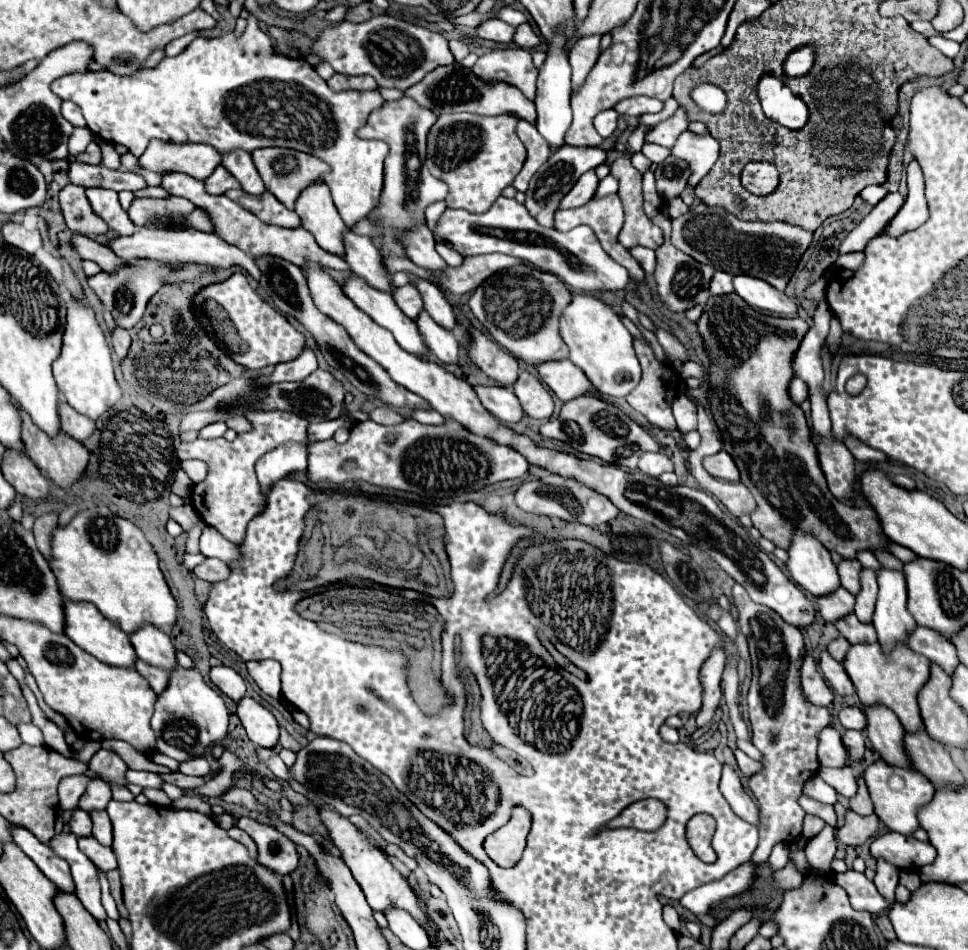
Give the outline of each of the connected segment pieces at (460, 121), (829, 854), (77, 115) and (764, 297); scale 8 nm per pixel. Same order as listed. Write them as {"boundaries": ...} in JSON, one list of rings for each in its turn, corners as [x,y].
{"boundaries":[[[[444,114],[436,120],[434,128],[428,132],[428,170],[438,180],[446,182],[450,192],[446,196],[448,208],[462,208],[474,214],[486,212],[494,200],[502,194],[506,186],[514,182],[518,176],[524,160],[526,160],[526,148],[520,144],[520,138],[516,136],[516,124],[520,122],[520,116],[478,116],[478,114]]],[[[826,824],[820,834],[810,838],[806,842],[806,858],[810,866],[830,866],[834,852],[836,852],[836,838],[834,838],[834,828]]],[[[62,102],[62,116],[74,124],[74,126],[86,126],[86,120],[80,112],[80,108],[74,104],[74,102]]],[[[734,276],[732,282],[736,294],[754,308],[762,308],[778,316],[792,316],[796,312],[796,302],[764,280],[758,280],[754,276]]]]}

